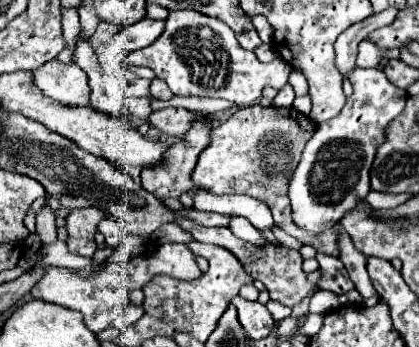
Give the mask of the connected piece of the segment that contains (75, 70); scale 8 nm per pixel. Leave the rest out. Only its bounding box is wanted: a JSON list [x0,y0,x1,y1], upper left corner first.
[34,59,90,105]

